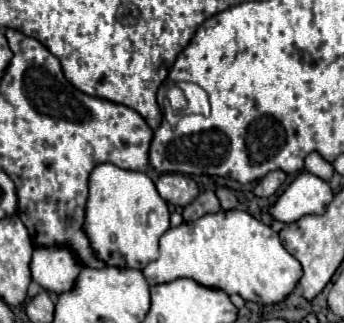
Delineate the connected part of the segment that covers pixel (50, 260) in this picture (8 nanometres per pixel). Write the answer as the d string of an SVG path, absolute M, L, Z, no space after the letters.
M38 247L32 255L32 279L50 293L72 289L82 265L66 247Z

